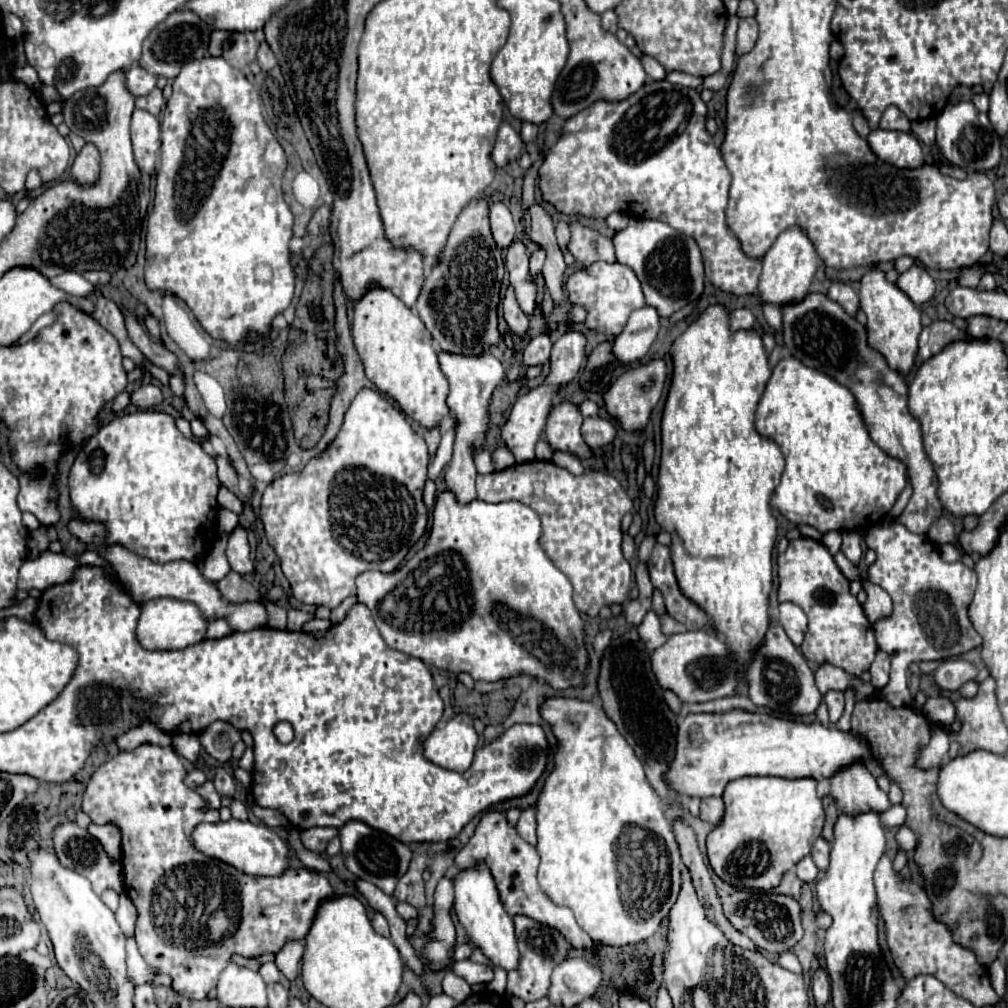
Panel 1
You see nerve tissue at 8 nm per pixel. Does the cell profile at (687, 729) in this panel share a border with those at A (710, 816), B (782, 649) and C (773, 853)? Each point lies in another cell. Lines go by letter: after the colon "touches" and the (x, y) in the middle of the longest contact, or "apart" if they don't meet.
A: touches (711, 796)
B: touches (781, 716)
C: touches (769, 775)

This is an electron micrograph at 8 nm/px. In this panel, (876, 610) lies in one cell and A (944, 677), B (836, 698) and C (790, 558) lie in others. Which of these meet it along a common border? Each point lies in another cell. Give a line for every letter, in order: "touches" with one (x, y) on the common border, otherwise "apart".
A: apart
B: apart
C: touches (865, 615)

